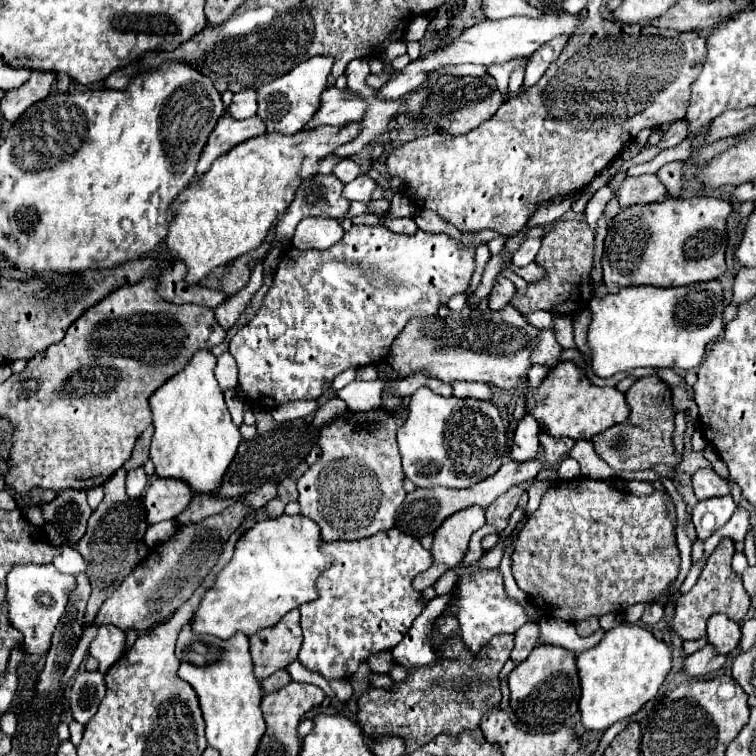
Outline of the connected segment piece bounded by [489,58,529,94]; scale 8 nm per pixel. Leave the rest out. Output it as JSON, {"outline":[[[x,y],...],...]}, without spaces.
{"outline":[[[515,58],[515,60],[507,60],[503,64],[491,64],[489,66],[489,76],[493,76],[497,80],[497,88],[501,90],[501,94],[507,92],[507,80],[511,76],[513,70],[517,70],[519,66],[527,66],[529,58]]]}

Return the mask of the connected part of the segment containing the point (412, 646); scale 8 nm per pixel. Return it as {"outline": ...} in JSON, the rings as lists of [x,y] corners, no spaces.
{"outline":[[[452,593],[437,596],[429,601],[409,630],[409,638],[391,652],[395,662],[405,668],[421,668],[433,666],[437,662],[431,650],[430,633],[434,621],[444,612]]]}

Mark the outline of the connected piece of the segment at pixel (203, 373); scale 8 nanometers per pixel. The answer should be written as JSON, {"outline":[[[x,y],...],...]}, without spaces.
{"outline":[[[209,350],[195,352],[185,370],[169,378],[159,392],[149,398],[155,426],[151,440],[155,474],[183,480],[195,494],[211,494],[219,488],[241,442],[239,428],[231,420],[223,392],[213,374],[215,362],[217,360]]]}

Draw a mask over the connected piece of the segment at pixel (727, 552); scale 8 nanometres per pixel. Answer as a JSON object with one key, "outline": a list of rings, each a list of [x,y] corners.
{"outline":[[[723,538],[719,542],[719,546],[713,550],[713,554],[709,556],[699,580],[695,582],[695,586],[677,598],[675,602],[675,614],[673,614],[673,630],[681,640],[699,640],[705,636],[705,628],[707,628],[707,620],[721,612],[727,614],[731,620],[739,622],[747,616],[749,606],[751,606],[751,598],[743,588],[741,576],[733,572],[731,568],[731,558],[733,558],[733,540]]]}

